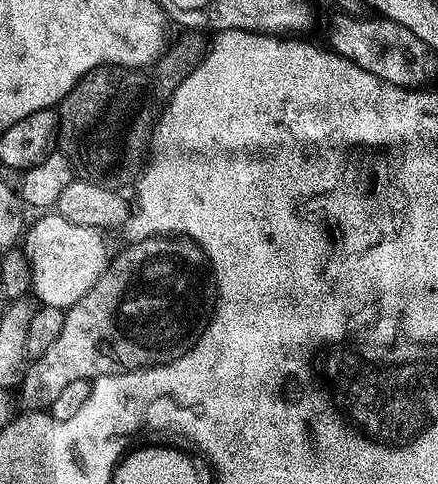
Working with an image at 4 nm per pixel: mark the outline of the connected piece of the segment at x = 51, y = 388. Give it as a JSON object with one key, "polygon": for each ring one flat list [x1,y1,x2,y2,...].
{"polygon":[[181,234,137,238,132,242,134,244,130,248,123,249,118,256,116,253,110,259,99,282,95,282,95,286,91,286,91,290,87,290,87,294,83,294,83,298,65,312,63,334,59,334,53,345,24,369,19,400,22,405,26,404,26,409,49,410,55,398,62,393,63,386,70,385,72,381,94,381,98,376,153,368,157,361,177,357,177,353,183,352,190,343,196,345,205,333,205,327,209,325,205,316,211,319,215,303,213,274,205,251]]}

